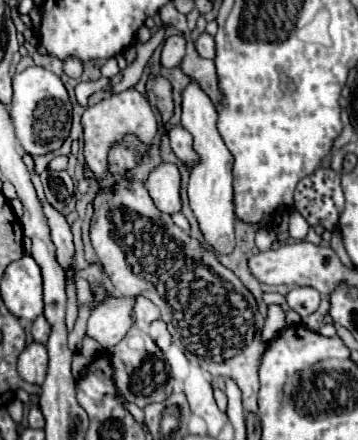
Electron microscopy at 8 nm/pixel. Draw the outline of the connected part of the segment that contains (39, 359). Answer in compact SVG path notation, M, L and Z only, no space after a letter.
M33 341L23 349L17 361L17 371L27 383L41 385L47 375L47 347L43 343Z

